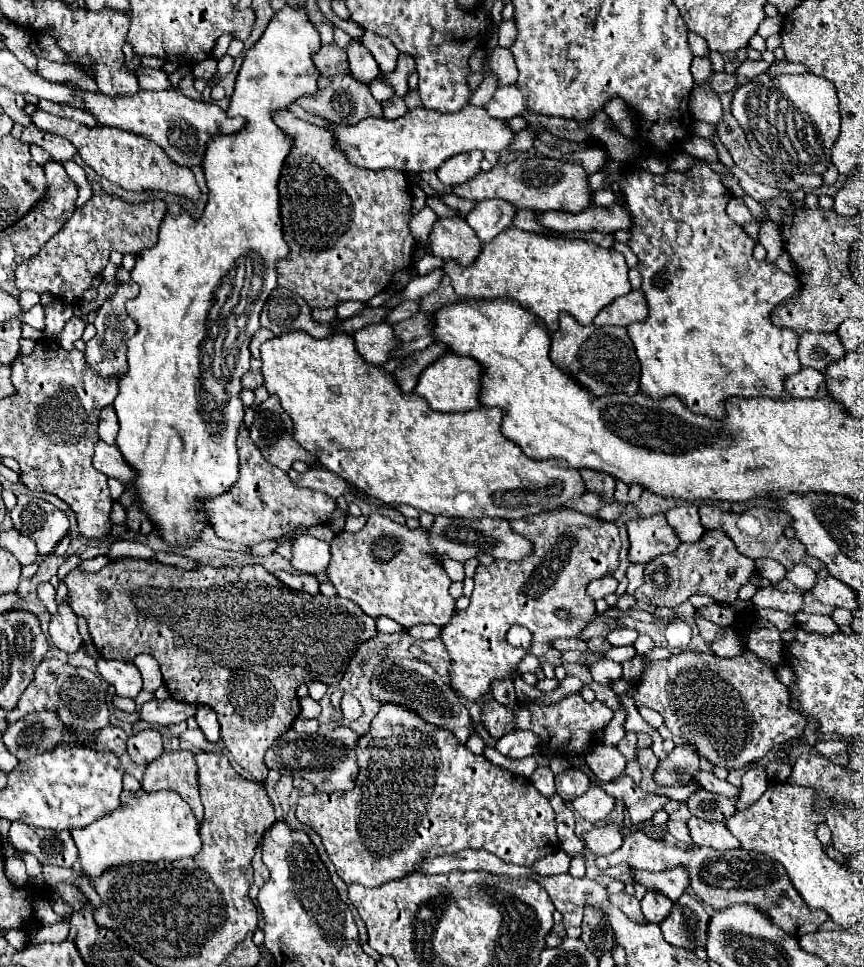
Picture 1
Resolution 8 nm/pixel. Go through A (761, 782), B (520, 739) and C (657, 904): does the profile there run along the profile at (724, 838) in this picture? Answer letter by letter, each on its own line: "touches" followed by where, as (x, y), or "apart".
A: apart
B: apart
C: apart

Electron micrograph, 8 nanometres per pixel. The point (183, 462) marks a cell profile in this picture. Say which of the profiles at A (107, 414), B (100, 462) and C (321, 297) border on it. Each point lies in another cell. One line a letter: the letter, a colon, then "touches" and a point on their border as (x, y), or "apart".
A: touches (118, 423)
B: touches (127, 463)
C: touches (279, 190)

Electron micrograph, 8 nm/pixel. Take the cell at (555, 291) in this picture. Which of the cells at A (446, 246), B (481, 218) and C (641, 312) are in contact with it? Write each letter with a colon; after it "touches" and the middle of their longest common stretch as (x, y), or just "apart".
A: touches (468, 265)
B: touches (497, 235)
C: touches (611, 303)

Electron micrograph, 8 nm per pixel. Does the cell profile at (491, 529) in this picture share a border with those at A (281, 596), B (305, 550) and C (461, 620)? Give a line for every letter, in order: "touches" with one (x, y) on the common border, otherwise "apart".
A: touches (357, 605)
B: touches (330, 558)
C: touches (522, 538)

